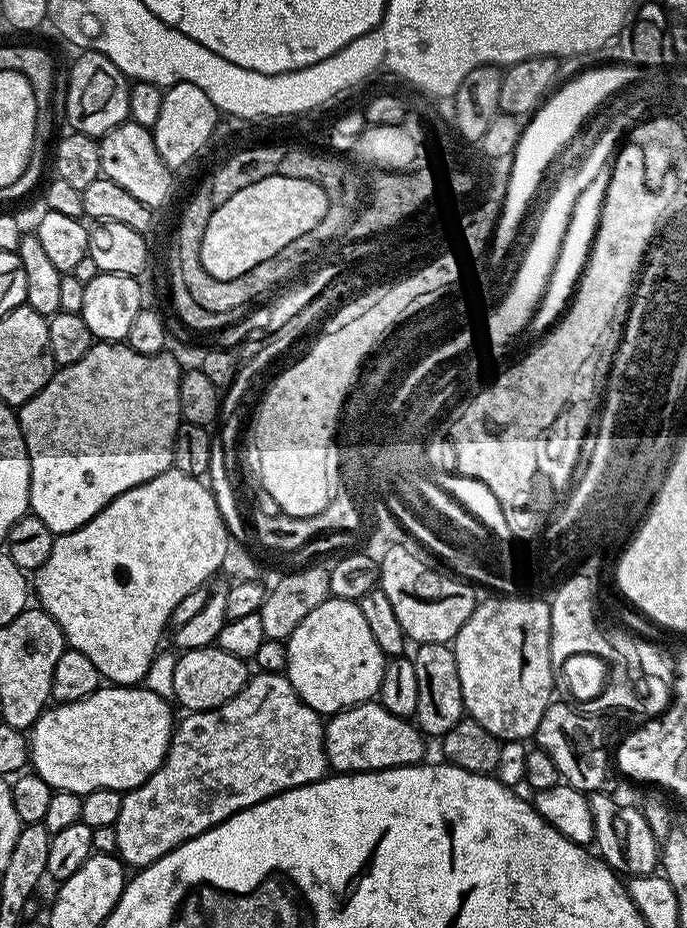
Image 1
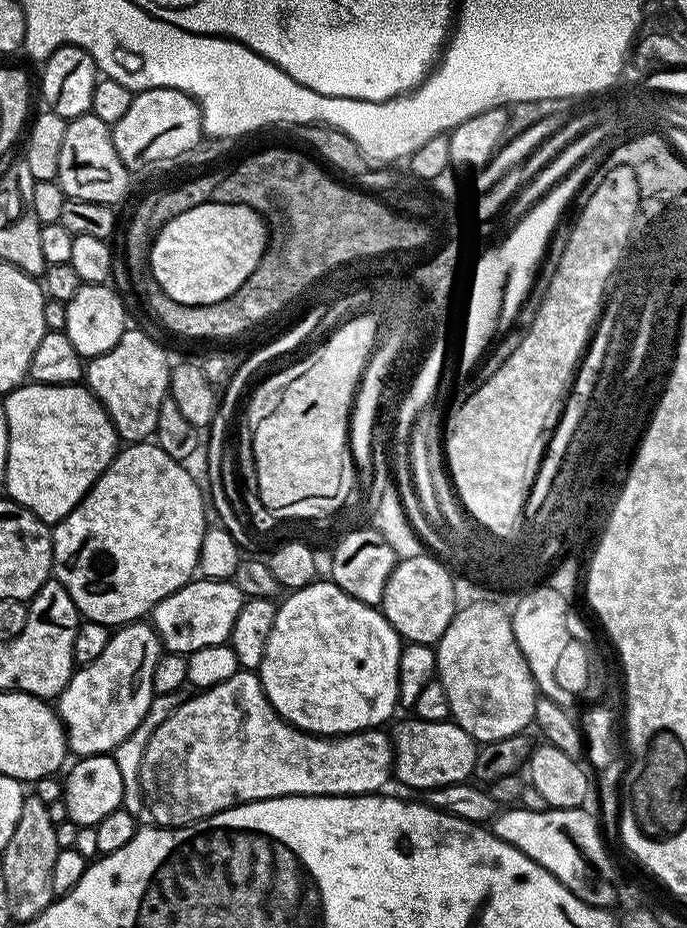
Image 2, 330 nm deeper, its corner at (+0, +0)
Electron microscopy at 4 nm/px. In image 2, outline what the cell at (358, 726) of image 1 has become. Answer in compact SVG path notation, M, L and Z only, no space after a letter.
M409 718L391 733L394 776L408 788L441 788L447 784L465 783L475 773L477 741L451 719L426 722Z

